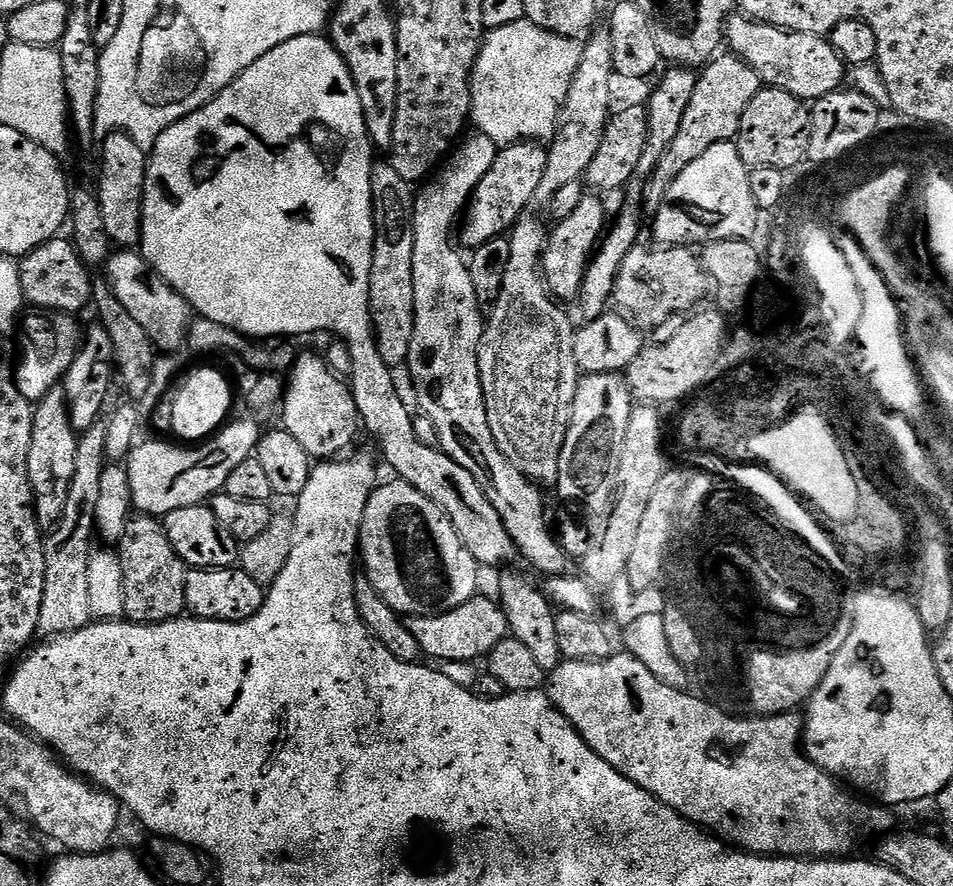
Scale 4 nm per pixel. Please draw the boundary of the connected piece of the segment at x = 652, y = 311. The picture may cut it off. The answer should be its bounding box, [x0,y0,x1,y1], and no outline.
[612,246,710,330]

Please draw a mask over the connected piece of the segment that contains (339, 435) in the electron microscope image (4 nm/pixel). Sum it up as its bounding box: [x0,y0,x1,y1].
[282,351,362,458]

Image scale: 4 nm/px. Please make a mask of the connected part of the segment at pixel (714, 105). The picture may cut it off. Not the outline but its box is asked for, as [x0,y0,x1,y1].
[644,54,761,210]

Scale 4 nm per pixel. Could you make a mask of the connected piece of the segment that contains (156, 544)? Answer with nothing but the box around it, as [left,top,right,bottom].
[118,514,186,624]

